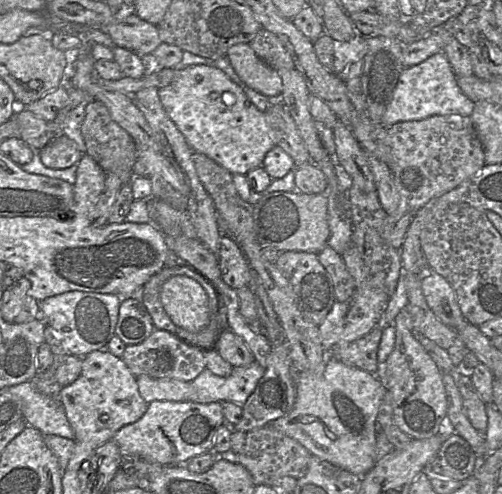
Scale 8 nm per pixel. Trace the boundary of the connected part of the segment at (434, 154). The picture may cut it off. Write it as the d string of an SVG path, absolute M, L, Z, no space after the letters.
M457 114L434 115L422 120L397 122L387 128L387 134L392 153L389 168L399 194L399 204L396 210L385 219L382 237L389 245L399 249L412 218L420 208L432 198L451 191L466 179L474 176L486 163L482 144L470 117Z

